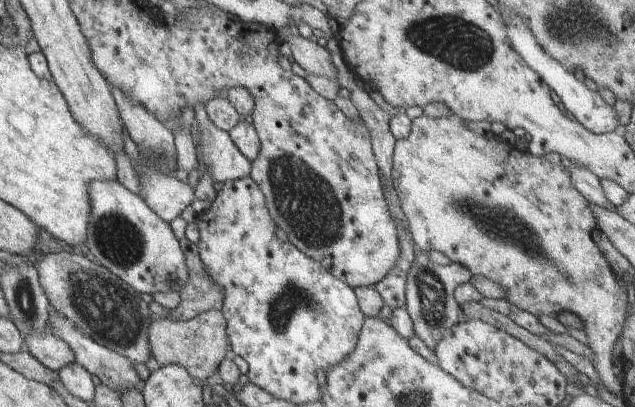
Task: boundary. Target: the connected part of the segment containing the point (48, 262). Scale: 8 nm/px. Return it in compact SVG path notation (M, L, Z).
M41 254L33 267L50 308L69 319L97 344L124 356L132 363L144 363L150 355L147 332L152 320L149 306L108 268L91 262L82 254Z

